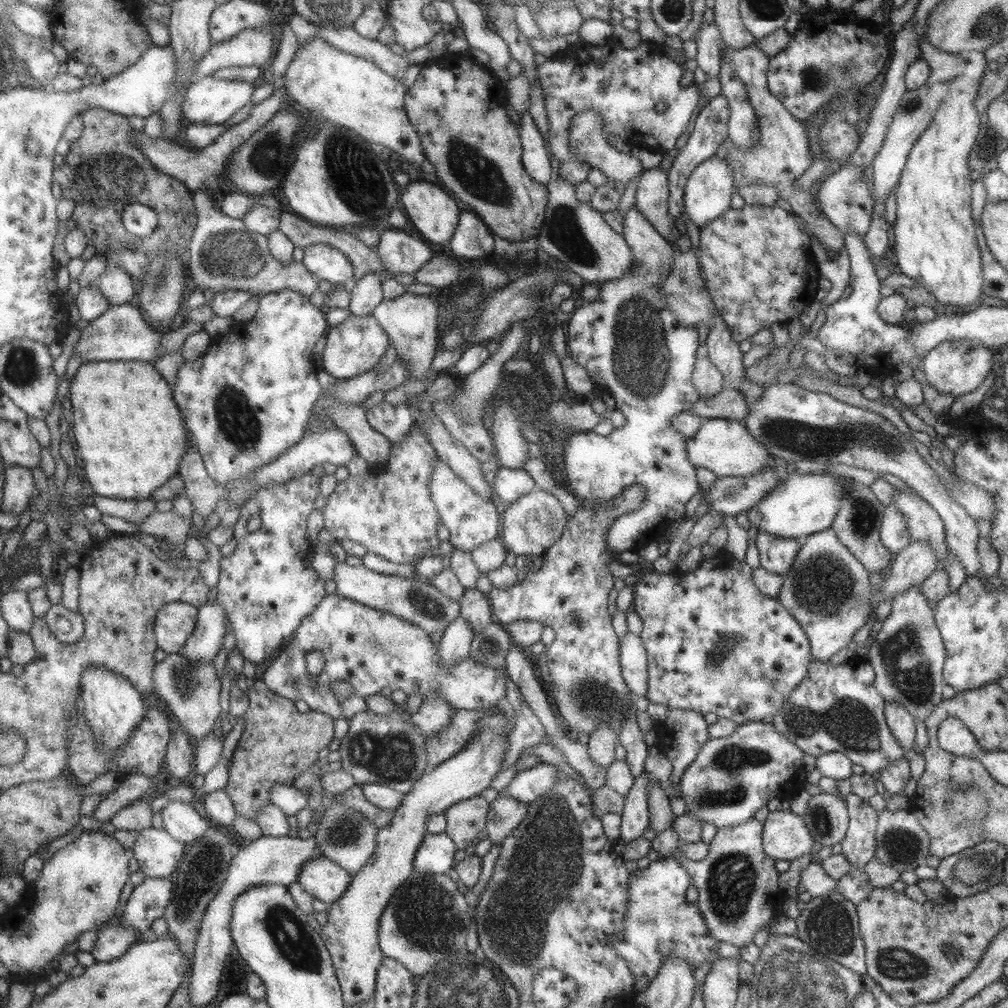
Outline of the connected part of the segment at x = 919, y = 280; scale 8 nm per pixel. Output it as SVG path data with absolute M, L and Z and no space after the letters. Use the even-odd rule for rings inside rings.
M960 51L955 54L960 60L960 74L954 76L938 110L931 122L915 140L895 186L896 211L894 227L894 254L902 274L934 295L939 304L974 307L982 293L982 268L980 250L974 233L974 220L970 210L972 180L968 169L968 156L979 132L980 115L975 112L973 99L988 64L983 52Z

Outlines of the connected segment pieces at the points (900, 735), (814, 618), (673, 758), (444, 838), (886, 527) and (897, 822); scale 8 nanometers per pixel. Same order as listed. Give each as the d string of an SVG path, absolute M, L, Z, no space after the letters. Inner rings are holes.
M884 701L882 710L886 725L889 727L891 734L897 739L900 747L903 747L904 758L909 759L914 755L911 747L913 746L913 736L915 725L913 725L913 716L901 707L900 704L891 701Z
M831 529L808 535L794 556L793 562L782 576L782 583L776 599L805 631L809 639L810 655L815 661L828 661L837 650L849 646L853 634L873 617L870 603L869 573L850 553L850 550L835 536Z
M677 708L668 709L666 719L657 725L657 748L672 764L670 781L674 796L678 796L678 782L683 770L710 738L707 727L702 714Z
M445 832L425 833L415 851L413 871L419 875L443 875L453 869L456 846Z
M892 504L884 507L879 532L881 544L892 554L897 554L911 541L905 517Z
M883 809L877 812L878 819L874 834L875 859L899 873L914 871L916 866L925 864L925 858L930 854L930 838L927 831L919 824L917 817L905 809L896 811Z

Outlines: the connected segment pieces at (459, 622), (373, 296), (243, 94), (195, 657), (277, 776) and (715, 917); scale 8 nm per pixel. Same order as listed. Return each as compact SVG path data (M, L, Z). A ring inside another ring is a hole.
M460 616L452 620L445 627L437 646L443 665L455 665L467 657L473 637L473 630Z
M375 273L364 274L349 287L351 315L365 316L382 301L382 282Z
M204 76L185 90L183 116L189 123L221 124L250 102L253 90L250 82Z
M217 601L207 602L197 609L197 626L186 640L182 653L191 664L209 664L221 644L224 644L226 612Z
M257 679L248 686L246 695L248 696L248 707L242 714L242 736L230 756L228 781L223 789L232 800L235 814L255 821L260 806L265 806L270 802L270 788L274 784L293 785L294 778L297 778L303 770L307 770L318 760L317 752L325 748L333 738L334 718L314 710L299 713L293 701L275 694L263 684L261 679Z
M753 817L741 824L730 824L717 830L709 843L705 859L691 861L678 848L669 857L677 860L697 889L697 909L705 923L707 933L717 943L729 943L737 949L749 946L759 929L767 925L788 898L779 886L775 860L762 849L762 823Z

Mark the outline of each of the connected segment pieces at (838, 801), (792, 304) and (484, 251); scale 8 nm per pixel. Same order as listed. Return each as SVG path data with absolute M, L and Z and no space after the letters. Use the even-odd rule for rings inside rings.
M821 792L811 795L802 816L811 838L824 846L833 846L845 836L848 812L843 798Z
M748 204L739 210L727 209L699 228L699 244L693 250L702 276L706 282L714 308L719 311L735 342L743 342L757 330L768 328L773 322L786 323L801 316L804 309L814 302L817 280L817 262L809 246L811 235L798 223L798 216L778 206L763 207Z
M461 210L449 239L449 250L457 257L482 258L493 250L493 234L475 213Z

